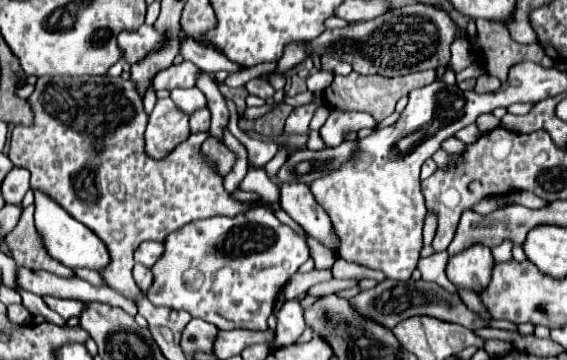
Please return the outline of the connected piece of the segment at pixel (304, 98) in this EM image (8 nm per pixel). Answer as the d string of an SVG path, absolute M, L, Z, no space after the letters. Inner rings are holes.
M306 91L293 97L286 96L280 103L284 102L295 108L303 104L308 104L309 102L311 102L311 100L313 100L312 93L309 91Z

